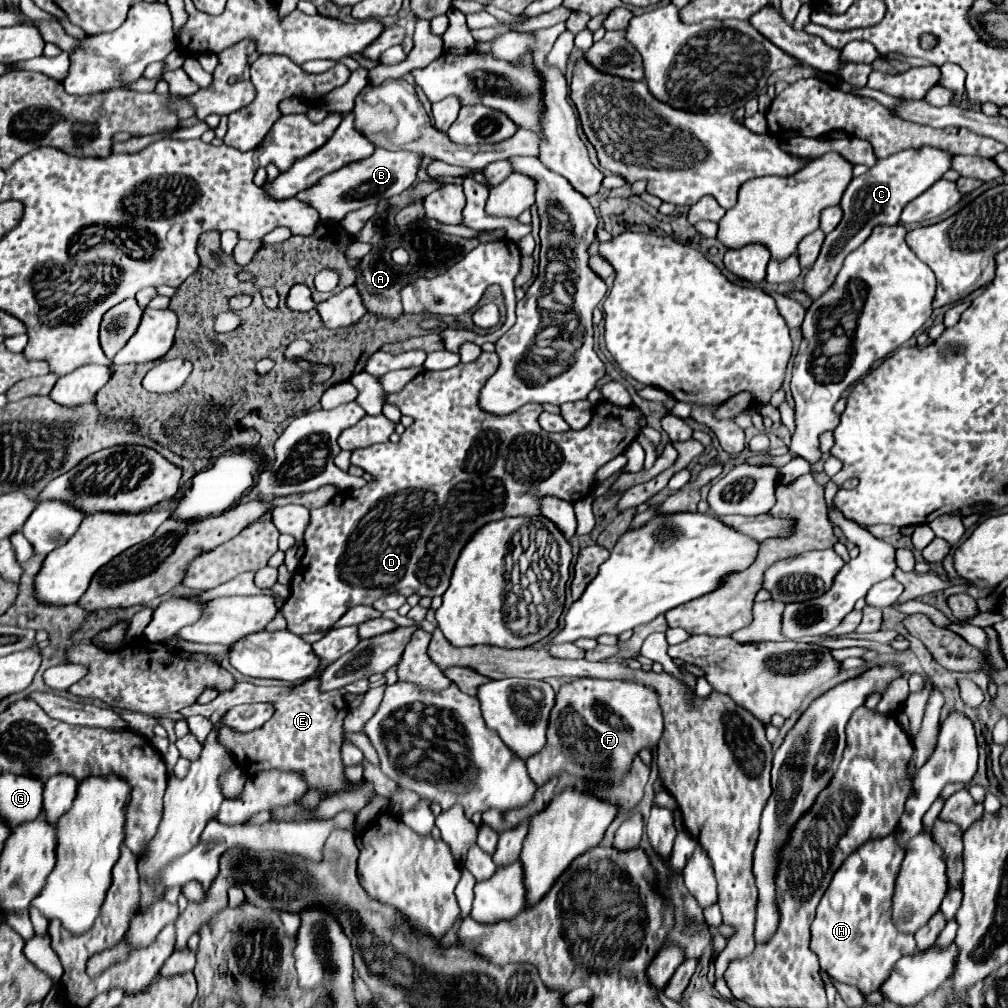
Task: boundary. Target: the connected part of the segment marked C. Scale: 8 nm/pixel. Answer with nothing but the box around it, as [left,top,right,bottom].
[806,147,952,299]

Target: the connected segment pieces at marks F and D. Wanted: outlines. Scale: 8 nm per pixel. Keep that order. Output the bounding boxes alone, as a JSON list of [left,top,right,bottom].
[[526,679,662,787],[282,353,642,635]]

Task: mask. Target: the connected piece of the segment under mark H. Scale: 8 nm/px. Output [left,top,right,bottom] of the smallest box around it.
[810,835,916,993]

